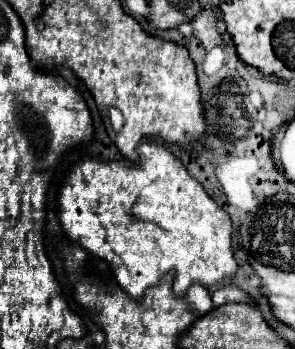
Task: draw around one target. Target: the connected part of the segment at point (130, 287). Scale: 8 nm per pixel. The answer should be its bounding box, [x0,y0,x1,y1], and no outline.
[58,142,238,300]

